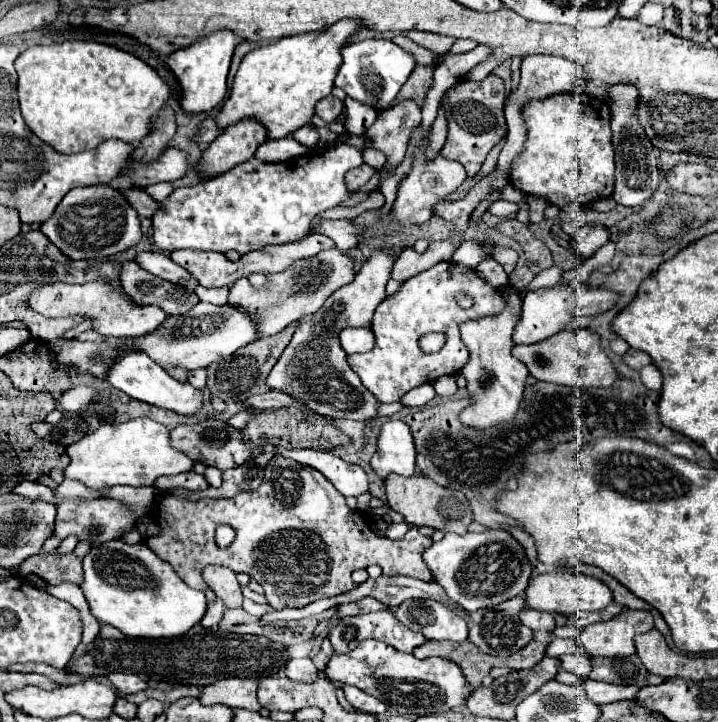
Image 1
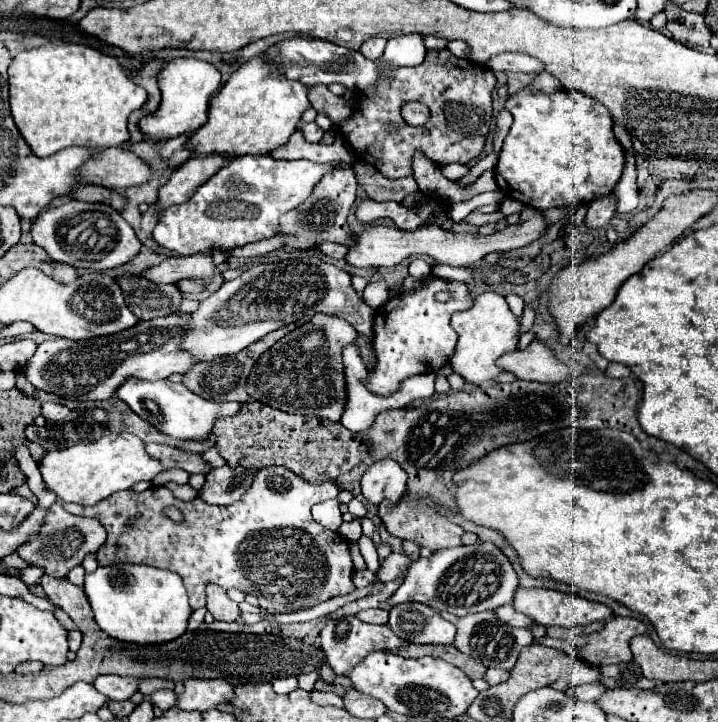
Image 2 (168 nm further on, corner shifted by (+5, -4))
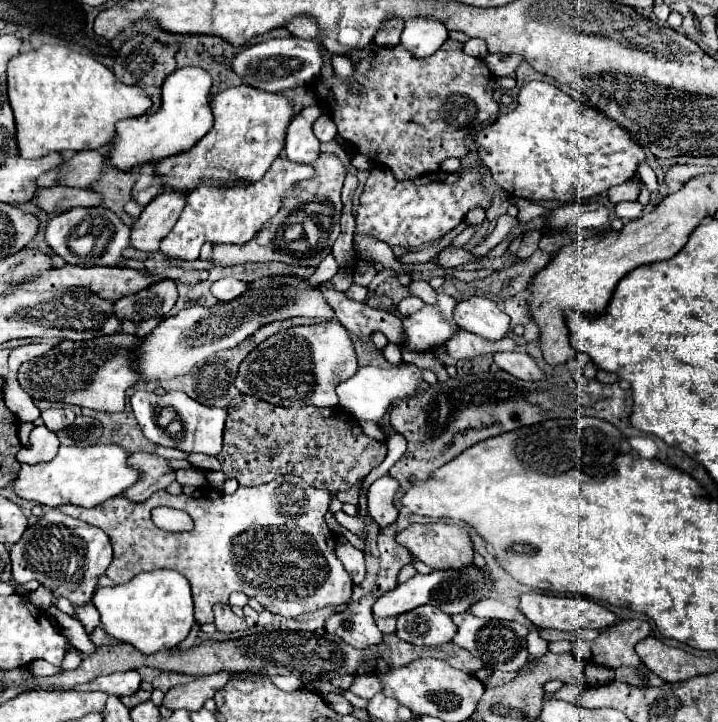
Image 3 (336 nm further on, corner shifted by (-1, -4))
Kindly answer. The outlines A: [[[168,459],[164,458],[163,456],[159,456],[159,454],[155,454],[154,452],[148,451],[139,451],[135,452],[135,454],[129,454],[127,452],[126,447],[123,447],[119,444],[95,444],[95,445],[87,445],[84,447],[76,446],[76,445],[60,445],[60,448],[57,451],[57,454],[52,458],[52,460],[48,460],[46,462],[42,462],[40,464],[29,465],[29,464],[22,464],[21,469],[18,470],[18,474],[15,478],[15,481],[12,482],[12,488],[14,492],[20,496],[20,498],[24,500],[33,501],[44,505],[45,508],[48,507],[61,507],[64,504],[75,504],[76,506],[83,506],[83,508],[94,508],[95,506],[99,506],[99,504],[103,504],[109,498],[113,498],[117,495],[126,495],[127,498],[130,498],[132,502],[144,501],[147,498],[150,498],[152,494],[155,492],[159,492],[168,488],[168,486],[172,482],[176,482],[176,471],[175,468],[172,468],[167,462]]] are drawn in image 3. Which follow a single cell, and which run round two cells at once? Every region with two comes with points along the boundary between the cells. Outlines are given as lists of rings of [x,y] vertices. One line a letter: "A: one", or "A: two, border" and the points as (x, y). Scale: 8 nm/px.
A: two, border (130, 455), (129, 463), (138, 468), (142, 475), (122, 494)

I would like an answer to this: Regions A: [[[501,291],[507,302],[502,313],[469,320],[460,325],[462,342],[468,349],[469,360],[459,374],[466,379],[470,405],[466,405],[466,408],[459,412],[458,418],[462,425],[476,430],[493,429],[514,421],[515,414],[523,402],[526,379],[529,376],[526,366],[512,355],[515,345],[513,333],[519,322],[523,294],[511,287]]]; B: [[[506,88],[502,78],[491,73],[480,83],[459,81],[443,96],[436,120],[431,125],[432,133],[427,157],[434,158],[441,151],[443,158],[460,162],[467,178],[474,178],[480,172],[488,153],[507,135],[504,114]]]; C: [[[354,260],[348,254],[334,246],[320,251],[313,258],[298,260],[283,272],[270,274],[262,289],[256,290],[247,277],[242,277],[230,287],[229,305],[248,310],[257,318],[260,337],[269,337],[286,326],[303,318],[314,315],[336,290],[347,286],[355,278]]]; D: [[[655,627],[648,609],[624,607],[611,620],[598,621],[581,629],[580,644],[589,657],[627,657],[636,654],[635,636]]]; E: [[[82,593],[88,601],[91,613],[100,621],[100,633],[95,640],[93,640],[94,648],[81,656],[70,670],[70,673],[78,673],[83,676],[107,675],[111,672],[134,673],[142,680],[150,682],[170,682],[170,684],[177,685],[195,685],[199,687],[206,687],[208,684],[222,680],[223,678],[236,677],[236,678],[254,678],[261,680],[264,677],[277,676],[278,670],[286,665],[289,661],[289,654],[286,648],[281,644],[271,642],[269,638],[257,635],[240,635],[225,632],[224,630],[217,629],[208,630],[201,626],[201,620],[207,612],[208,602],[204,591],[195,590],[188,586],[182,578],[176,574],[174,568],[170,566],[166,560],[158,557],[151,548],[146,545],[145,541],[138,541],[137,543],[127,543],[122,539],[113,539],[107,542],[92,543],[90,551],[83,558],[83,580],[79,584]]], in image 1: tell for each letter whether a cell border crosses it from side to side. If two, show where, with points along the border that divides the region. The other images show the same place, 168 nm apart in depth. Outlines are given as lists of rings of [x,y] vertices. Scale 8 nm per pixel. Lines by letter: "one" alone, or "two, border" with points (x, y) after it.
A: one
B: two, border (442, 104), (444, 105), (444, 114), (447, 119), (447, 133), (441, 150)
C: one
D: one
E: two, border (101, 623), (136, 638), (174, 637), (200, 623)

